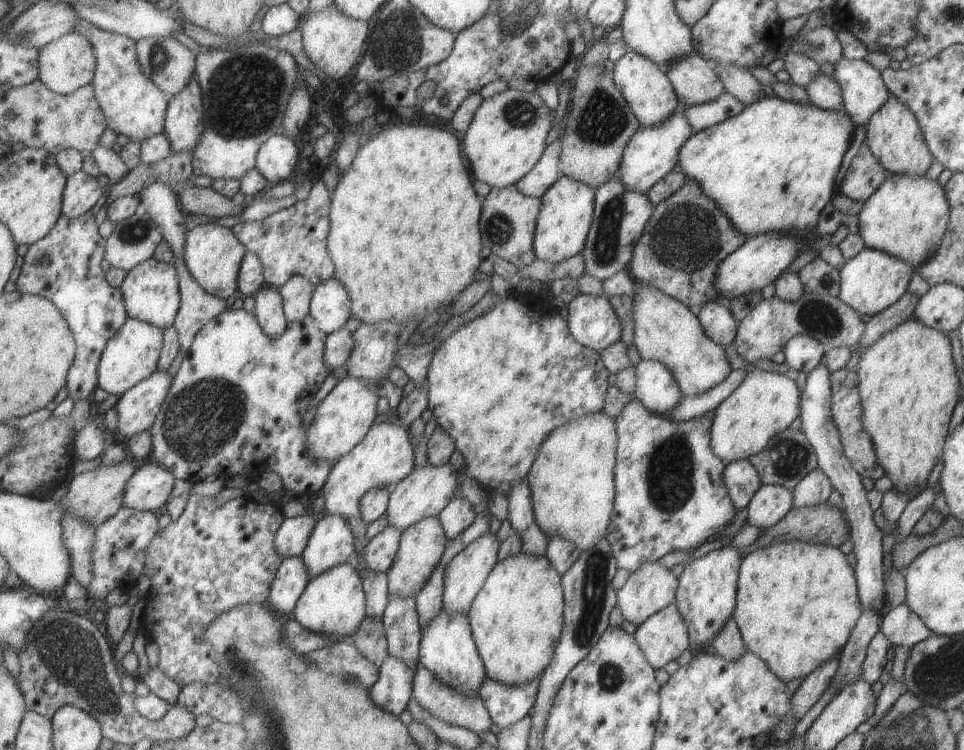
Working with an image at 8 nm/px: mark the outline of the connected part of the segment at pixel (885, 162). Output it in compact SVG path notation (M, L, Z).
M889 97L865 124L865 143L869 152L890 174L925 175L933 158L926 147L914 114L895 97Z

